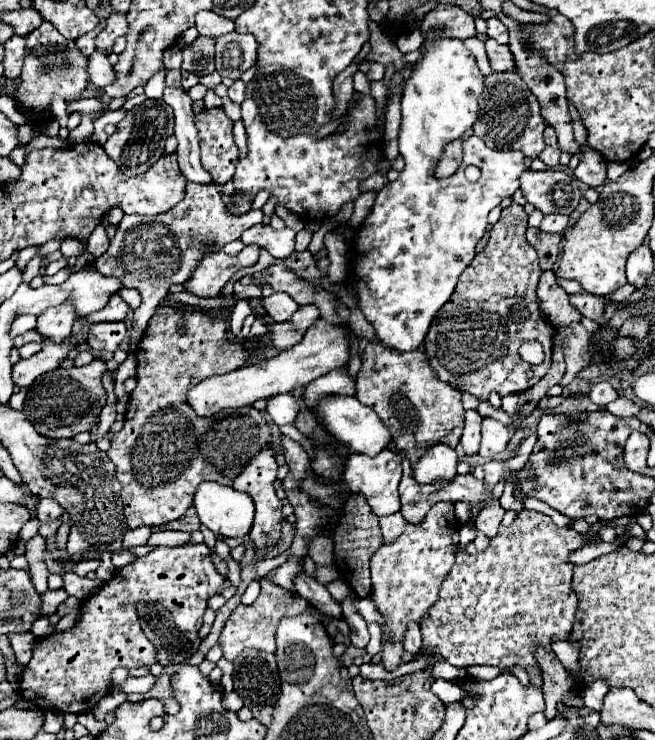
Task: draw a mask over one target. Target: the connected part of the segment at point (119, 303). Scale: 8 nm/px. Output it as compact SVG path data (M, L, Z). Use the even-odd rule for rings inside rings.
M115 294L115 296L109 298L109 304L107 304L103 310L93 312L93 314L89 314L89 316L85 316L85 318L87 318L89 324L95 324L95 322L109 322L109 320L125 320L127 310L129 310L127 302L125 302L121 296Z

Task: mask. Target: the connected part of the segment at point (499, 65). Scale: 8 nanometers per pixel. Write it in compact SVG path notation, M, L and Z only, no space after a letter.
M487 40L485 42L487 46L487 56L489 56L489 62L491 62L491 68L495 72L515 72L515 58L509 50L509 46L501 46L501 44L495 44L495 40Z

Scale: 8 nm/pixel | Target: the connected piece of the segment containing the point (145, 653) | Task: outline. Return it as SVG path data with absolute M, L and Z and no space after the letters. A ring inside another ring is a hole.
M183 544L175 548L155 546L149 554L135 558L129 566L117 570L113 580L109 580L97 594L83 600L81 616L71 630L53 632L45 638L35 640L37 648L33 652L31 662L23 668L23 676L19 682L21 698L27 702L35 702L41 710L59 710L59 712L89 712L97 702L111 690L111 674L115 668L139 668L157 664L157 648L141 630L141 620L137 614L137 602L153 598L159 606L169 606L175 616L175 624L183 624L183 632L199 632L203 624L203 612L207 608L207 600L221 590L225 584L225 576L217 572L213 566L211 550L205 544ZM119 602L125 602L125 608L119 608Z

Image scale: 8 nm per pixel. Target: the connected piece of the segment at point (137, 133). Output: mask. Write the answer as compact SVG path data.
M161 98L145 100L141 106L127 112L125 120L119 122L117 132L109 136L103 148L125 176L139 176L163 156L163 148L169 136L173 136L173 108L167 106Z

